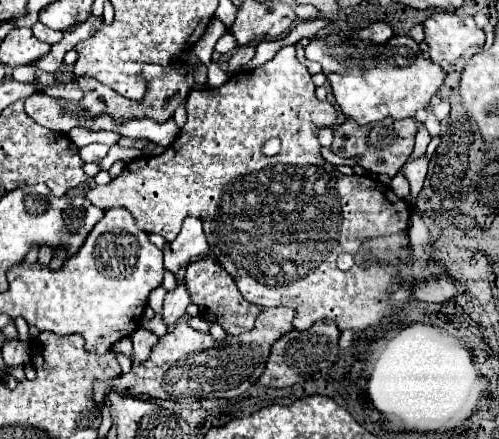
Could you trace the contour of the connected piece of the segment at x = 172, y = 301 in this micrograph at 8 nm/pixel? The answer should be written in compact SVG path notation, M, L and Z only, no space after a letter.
M179 284L173 292L167 292L165 304L163 304L163 310L161 310L163 322L167 326L173 326L185 314L185 308L189 304L191 304L191 298L189 298L189 292L187 292L185 284Z

